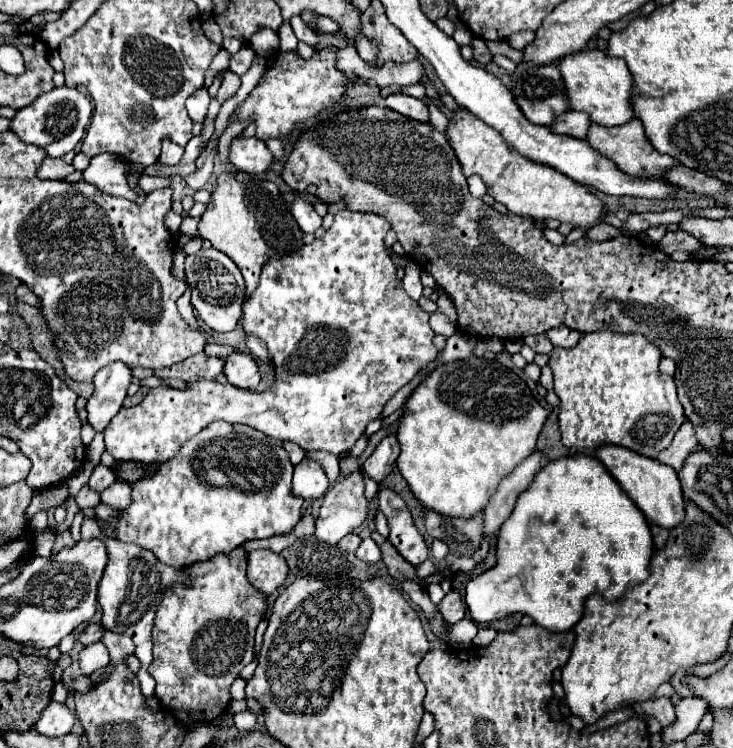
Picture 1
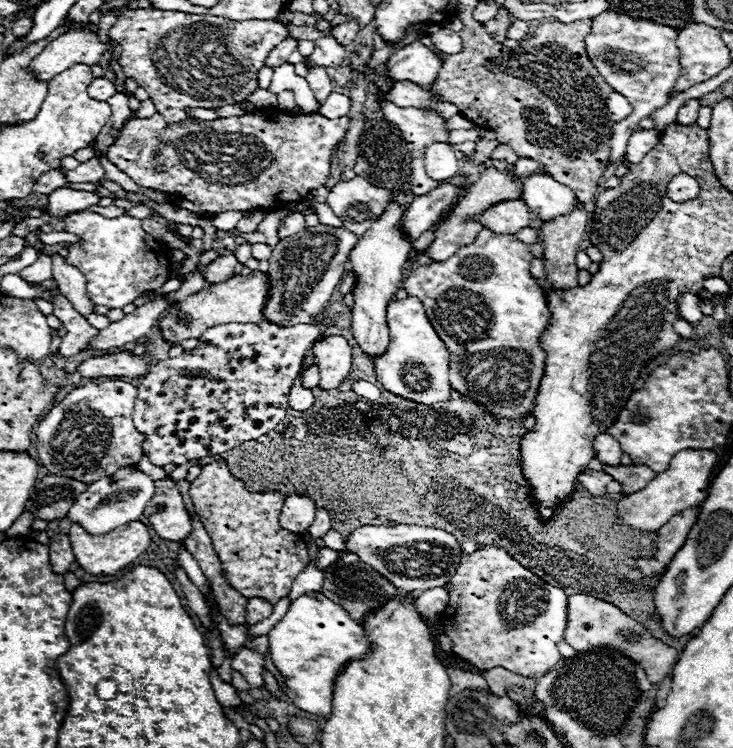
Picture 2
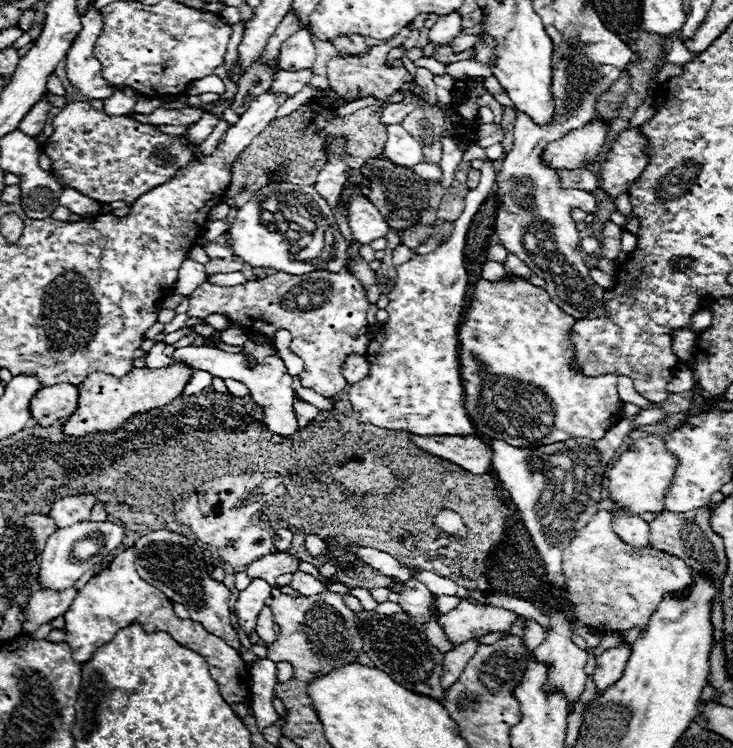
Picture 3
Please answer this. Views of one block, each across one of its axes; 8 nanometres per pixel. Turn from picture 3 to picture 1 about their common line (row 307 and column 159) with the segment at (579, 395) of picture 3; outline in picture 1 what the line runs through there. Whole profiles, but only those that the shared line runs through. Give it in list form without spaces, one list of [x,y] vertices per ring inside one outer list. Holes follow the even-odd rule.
[[[212,422],[194,436],[178,456],[164,462],[158,472],[132,484],[132,504],[116,518],[116,538],[152,550],[164,564],[186,568],[220,552],[232,552],[256,538],[290,534],[302,518],[302,498],[292,494],[292,470],[286,450],[266,434],[230,422]]]

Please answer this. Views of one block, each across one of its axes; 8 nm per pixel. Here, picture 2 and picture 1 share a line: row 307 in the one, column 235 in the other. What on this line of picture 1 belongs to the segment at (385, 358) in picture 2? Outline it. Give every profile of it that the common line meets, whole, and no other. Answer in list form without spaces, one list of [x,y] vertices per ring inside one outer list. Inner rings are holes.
[[[340,210],[336,216],[334,216],[334,224],[330,226],[330,230],[322,236],[322,238],[316,238],[312,244],[306,244],[300,248],[300,252],[292,254],[292,256],[286,256],[284,260],[270,260],[270,264],[266,264],[262,268],[262,276],[260,276],[260,284],[258,288],[254,290],[254,294],[244,302],[242,306],[242,322],[243,329],[247,335],[253,335],[260,340],[266,342],[268,346],[268,352],[274,360],[274,368],[276,368],[276,382],[272,388],[268,388],[266,392],[250,392],[250,390],[244,390],[240,388],[234,388],[230,384],[220,384],[220,382],[210,382],[210,380],[202,380],[202,382],[194,382],[194,384],[188,384],[186,390],[178,390],[178,388],[166,388],[166,386],[160,386],[160,388],[152,388],[144,400],[132,408],[122,408],[114,418],[112,422],[108,424],[106,432],[104,432],[104,440],[106,440],[106,450],[118,460],[134,460],[134,462],[142,462],[142,464],[152,464],[152,462],[166,462],[166,460],[172,460],[182,444],[186,444],[186,440],[190,440],[192,436],[196,436],[198,432],[202,432],[208,424],[212,424],[214,420],[226,420],[226,422],[232,422],[232,424],[246,424],[246,426],[252,426],[260,432],[264,432],[268,438],[272,440],[278,440],[278,442],[284,442],[284,440],[292,440],[296,444],[300,444],[306,452],[310,450],[326,450],[330,454],[340,454],[340,452],[348,452],[354,442],[362,436],[362,432],[366,430],[366,426],[380,418],[386,402],[404,386],[408,384],[418,372],[420,368],[428,366],[438,350],[436,346],[432,344],[432,338],[434,338],[434,332],[432,328],[428,326],[428,318],[430,314],[424,312],[416,300],[408,298],[400,280],[396,278],[396,266],[392,262],[392,258],[388,256],[386,252],[386,246],[384,246],[384,238],[390,230],[390,222],[384,218],[384,216],[376,216],[376,214],[368,214],[368,212],[354,212],[354,210]]]

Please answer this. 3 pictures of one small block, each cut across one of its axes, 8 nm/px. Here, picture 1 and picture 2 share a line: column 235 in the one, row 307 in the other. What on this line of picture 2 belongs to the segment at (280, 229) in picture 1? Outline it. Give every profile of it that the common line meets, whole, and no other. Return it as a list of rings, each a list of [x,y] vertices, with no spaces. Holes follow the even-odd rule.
[[[250,272],[250,276],[232,276],[226,282],[206,286],[204,290],[188,296],[182,302],[176,302],[158,322],[162,338],[168,344],[180,344],[188,338],[200,338],[208,328],[228,322],[260,322],[262,308],[268,296],[268,278],[262,272]]]

